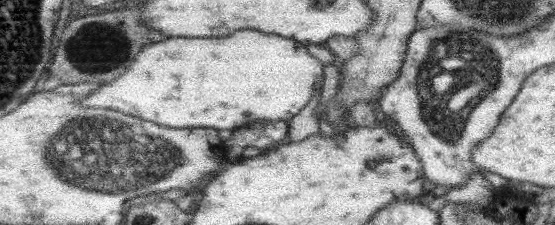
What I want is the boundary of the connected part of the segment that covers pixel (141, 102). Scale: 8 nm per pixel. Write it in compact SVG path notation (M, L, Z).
M244 29L244 31L238 31L238 33L234 33L230 37L224 37L224 39L216 39L216 37L167 37L166 41L145 45L138 54L136 61L131 63L130 68L124 74L120 73L120 77L112 81L102 82L101 87L93 91L88 97L81 99L81 102L86 107L118 109L122 113L142 117L146 121L154 121L154 123L160 123L160 125L171 128L210 128L236 131L255 121L289 122L304 109L304 105L308 105L308 101L312 101L312 97L316 95L316 92L322 89L322 85L324 85L324 67L316 57L312 57L308 53L306 45L289 37L266 35L266 33L260 33L260 31Z

